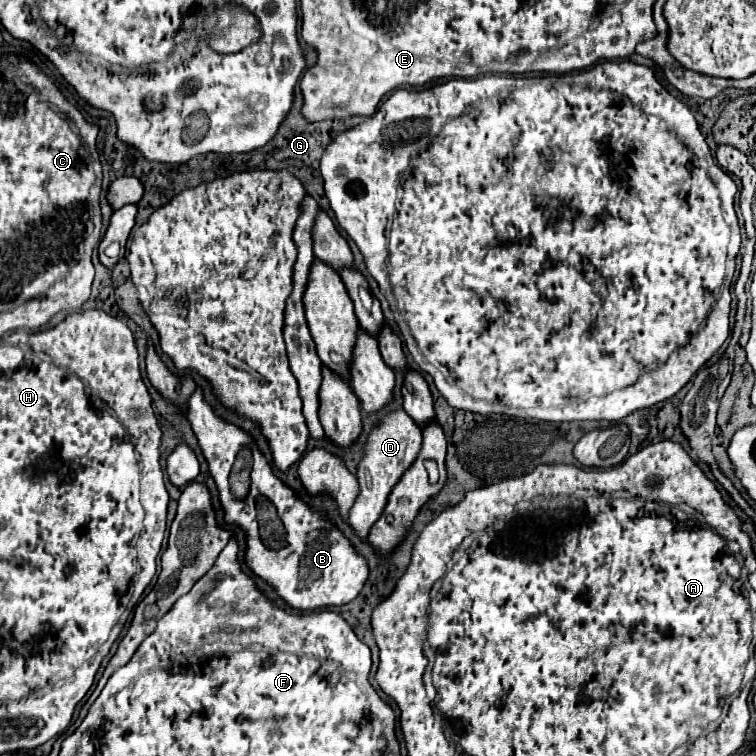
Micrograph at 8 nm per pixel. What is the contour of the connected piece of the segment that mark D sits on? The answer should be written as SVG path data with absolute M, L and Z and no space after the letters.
M394 408L390 412L386 412L382 416L382 420L378 420L374 424L374 428L370 430L368 438L366 438L366 446L364 446L364 454L362 460L358 464L358 484L360 484L360 494L354 500L354 506L350 508L350 516L348 522L350 526L362 536L368 536L370 526L380 518L384 506L386 506L386 498L390 494L390 490L394 488L394 484L400 480L400 476L404 474L404 470L414 462L418 450L420 450L420 428L414 424L414 420L410 420L410 416L406 416L404 408Z

